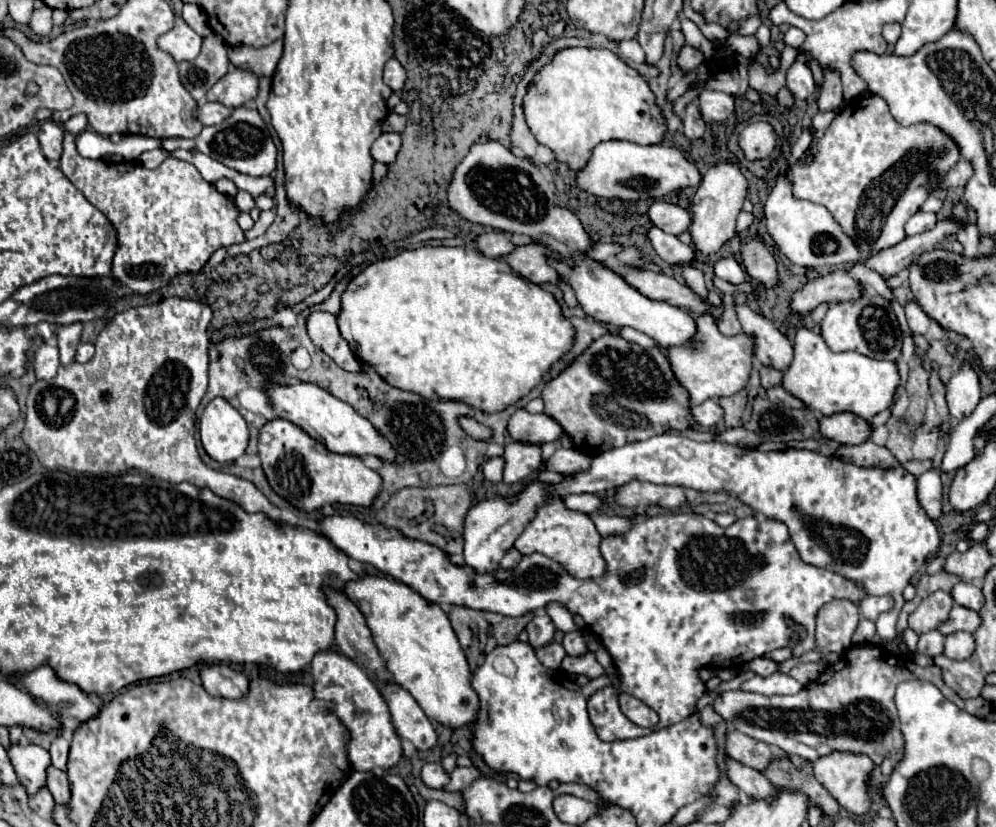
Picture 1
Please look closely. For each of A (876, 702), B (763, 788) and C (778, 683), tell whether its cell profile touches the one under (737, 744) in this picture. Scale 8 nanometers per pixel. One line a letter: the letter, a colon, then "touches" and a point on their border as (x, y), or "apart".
A: touches (755, 738)
B: touches (743, 763)
C: apart

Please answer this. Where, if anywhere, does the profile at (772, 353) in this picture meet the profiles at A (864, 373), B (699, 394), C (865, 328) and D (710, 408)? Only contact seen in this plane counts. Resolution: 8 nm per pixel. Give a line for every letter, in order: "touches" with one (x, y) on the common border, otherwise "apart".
A: touches (791, 357)
B: touches (753, 343)
C: apart
D: apart

